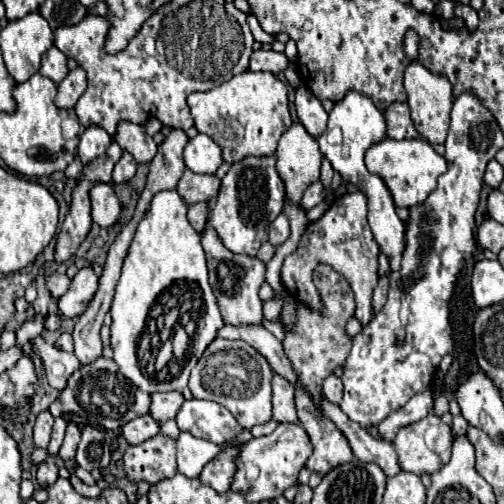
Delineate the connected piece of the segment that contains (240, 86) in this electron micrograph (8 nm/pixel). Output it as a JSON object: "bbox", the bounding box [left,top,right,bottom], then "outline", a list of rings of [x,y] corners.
{"bbox":[188,71,292,163],"outline":[[[244,71],[240,75],[234,75],[230,81],[212,91],[192,93],[188,97],[188,107],[194,117],[194,127],[220,145],[220,149],[224,151],[224,161],[228,161],[230,153],[234,163],[250,155],[274,155],[280,135],[292,125],[286,85],[272,73]]]}

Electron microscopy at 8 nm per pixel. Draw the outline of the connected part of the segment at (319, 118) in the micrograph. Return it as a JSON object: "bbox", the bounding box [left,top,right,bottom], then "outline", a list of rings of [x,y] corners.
{"bbox":[294,85,328,137],"outline":[[[300,85],[296,89],[294,105],[298,111],[298,119],[306,127],[306,131],[312,137],[320,137],[326,127],[326,121],[328,121],[328,113],[324,111],[320,99],[306,85]]]}

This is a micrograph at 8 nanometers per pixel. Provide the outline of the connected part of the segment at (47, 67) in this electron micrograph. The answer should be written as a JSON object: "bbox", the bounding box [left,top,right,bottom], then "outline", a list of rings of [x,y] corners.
{"bbox":[40,47,68,83],"outline":[[[50,47],[42,55],[42,67],[40,73],[54,83],[60,83],[68,75],[68,65],[66,65],[66,55],[58,47]]]}

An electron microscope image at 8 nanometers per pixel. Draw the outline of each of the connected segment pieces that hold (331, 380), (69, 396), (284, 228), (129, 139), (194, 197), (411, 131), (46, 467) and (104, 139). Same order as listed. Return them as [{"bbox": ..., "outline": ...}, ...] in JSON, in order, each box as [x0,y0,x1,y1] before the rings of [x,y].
[{"bbox":[324,375,342,403],"outline":[[[330,375],[326,381],[324,381],[324,397],[330,401],[330,403],[340,403],[342,401],[342,381],[340,377],[336,375]]]},{"bbox":[50,357,150,429],"outline":[[[100,357],[90,365],[78,367],[70,375],[66,387],[50,405],[50,411],[54,417],[60,417],[64,413],[78,415],[84,425],[96,425],[102,429],[122,429],[128,421],[146,415],[148,407],[150,395],[132,387],[132,383],[128,383],[128,379],[124,379],[124,375],[116,371],[116,363],[112,363],[112,359]]]},{"bbox":[268,213,290,245],"outline":[[[280,213],[268,227],[268,235],[270,235],[270,243],[272,245],[282,245],[288,235],[290,235],[290,227],[288,227],[288,217],[284,213]]]},{"bbox":[114,123,158,163],"outline":[[[120,123],[114,141],[124,151],[128,151],[136,159],[136,163],[150,163],[158,149],[154,139],[146,135],[142,125],[134,125],[134,123]]]},{"bbox":[176,169,220,205],"outline":[[[188,169],[184,171],[184,175],[176,185],[176,191],[186,205],[210,201],[216,197],[218,189],[220,189],[220,179],[216,179],[214,175],[196,175]]]},{"bbox":[384,101,418,139],"outline":[[[398,101],[392,103],[384,111],[384,119],[386,119],[386,137],[390,139],[416,139],[418,137],[406,103],[398,103]]]},{"bbox":[36,463,58,487],"outline":[[[40,463],[36,471],[36,479],[42,487],[52,485],[58,479],[58,467],[54,463]]]},{"bbox":[78,127,112,167],"outline":[[[88,127],[80,135],[80,145],[78,145],[78,157],[80,157],[82,165],[86,167],[90,161],[94,161],[96,157],[104,155],[104,151],[108,149],[110,143],[112,143],[112,139],[104,129]]]}]

